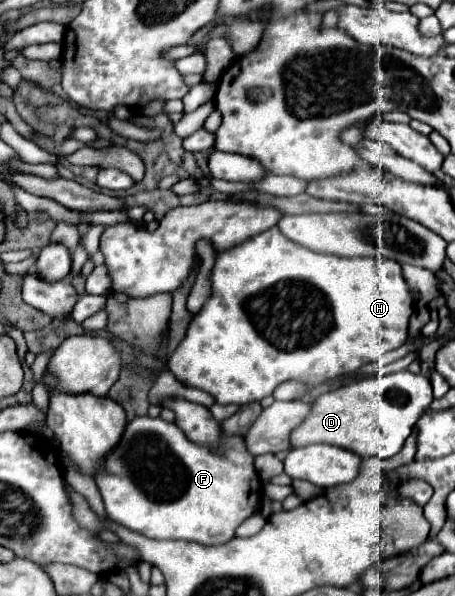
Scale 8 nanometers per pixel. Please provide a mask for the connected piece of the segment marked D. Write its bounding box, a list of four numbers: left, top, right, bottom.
[291,371,433,459]

